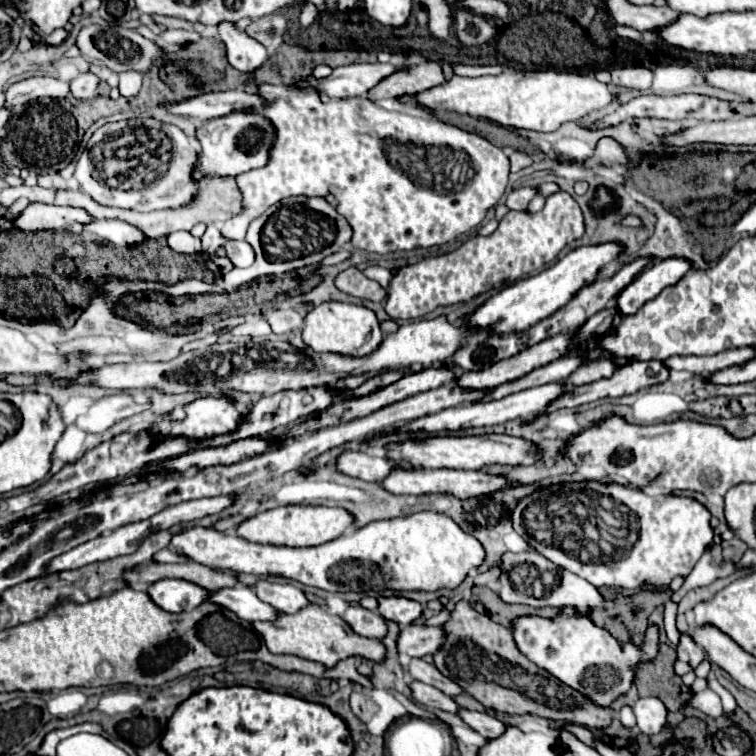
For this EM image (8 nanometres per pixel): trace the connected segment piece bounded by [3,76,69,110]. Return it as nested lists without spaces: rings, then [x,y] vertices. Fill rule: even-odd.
[[[29,78],[29,80],[21,80],[17,84],[11,84],[5,90],[5,100],[3,100],[3,108],[13,110],[13,106],[17,104],[27,104],[31,100],[37,98],[65,98],[69,96],[69,84],[55,80],[55,78]]]

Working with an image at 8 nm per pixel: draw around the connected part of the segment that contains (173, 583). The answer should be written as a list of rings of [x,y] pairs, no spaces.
[[[163,578],[155,582],[147,594],[151,600],[167,612],[185,612],[193,610],[205,600],[209,600],[211,592],[199,584],[181,580],[181,578]]]

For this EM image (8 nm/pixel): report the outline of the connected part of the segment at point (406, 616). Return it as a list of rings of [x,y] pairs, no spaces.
[[[379,598],[379,614],[399,626],[407,626],[423,616],[423,606],[407,598]]]

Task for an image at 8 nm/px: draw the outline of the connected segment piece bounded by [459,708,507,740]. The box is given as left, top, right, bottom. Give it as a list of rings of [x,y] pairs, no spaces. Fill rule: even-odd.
[[[461,710],[459,712],[459,716],[475,730],[475,732],[479,732],[481,736],[485,736],[485,738],[489,738],[489,740],[495,740],[495,738],[499,738],[505,730],[507,730],[507,726],[503,724],[503,722],[499,722],[495,716],[491,716],[491,714],[483,714],[483,712],[471,712],[471,710]]]

